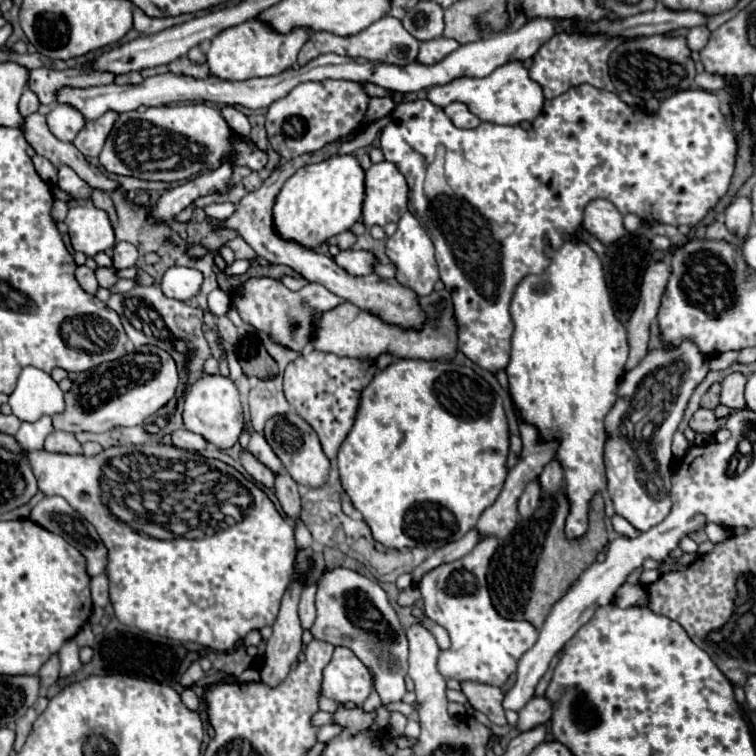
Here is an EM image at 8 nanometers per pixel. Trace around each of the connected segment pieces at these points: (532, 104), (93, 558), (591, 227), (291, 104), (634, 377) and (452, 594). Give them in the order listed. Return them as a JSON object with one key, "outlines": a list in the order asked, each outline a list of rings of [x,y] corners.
{"outlines":[[[[512,61],[508,65],[494,69],[488,77],[482,77],[482,79],[462,77],[444,87],[432,87],[428,91],[428,101],[438,107],[446,107],[448,103],[460,101],[460,103],[466,103],[470,111],[478,115],[482,121],[518,125],[520,121],[534,121],[534,117],[540,113],[544,105],[544,95],[540,85],[528,77],[526,67],[520,61]]],[[[44,497],[40,503],[36,503],[32,507],[28,519],[34,521],[34,523],[38,523],[38,525],[42,525],[44,529],[48,529],[52,533],[58,533],[66,541],[70,541],[70,545],[74,545],[82,553],[82,557],[86,557],[86,573],[90,577],[104,573],[104,567],[106,567],[106,549],[104,549],[104,545],[102,545],[96,529],[84,517],[80,517],[62,497]]],[[[594,199],[588,203],[582,229],[594,235],[602,245],[610,245],[626,233],[622,225],[622,213],[606,199]]],[[[308,81],[296,85],[286,97],[274,101],[266,113],[266,133],[274,151],[286,161],[302,155],[314,153],[328,143],[342,141],[348,135],[362,133],[366,123],[366,109],[370,95],[362,83],[356,81]]],[[[684,341],[676,349],[668,347],[668,349],[650,351],[640,361],[640,365],[626,371],[622,381],[620,381],[618,401],[610,409],[610,413],[606,415],[606,431],[610,433],[610,439],[606,441],[604,463],[606,463],[606,477],[608,477],[608,495],[614,503],[614,509],[618,515],[622,515],[638,531],[648,531],[650,527],[662,523],[672,509],[672,503],[670,503],[670,459],[672,459],[670,445],[672,445],[672,435],[676,433],[676,429],[682,421],[682,415],[684,415],[684,409],[686,409],[686,403],[688,403],[692,391],[706,377],[708,363],[710,361],[690,341]]],[[[486,535],[466,557],[438,565],[438,569],[426,573],[418,585],[426,615],[450,633],[452,645],[450,649],[440,651],[438,657],[438,671],[444,679],[456,679],[460,683],[478,681],[502,687],[510,673],[516,671],[520,657],[538,639],[538,631],[528,621],[508,621],[500,617],[490,601],[486,571],[496,547],[498,539]]]]}

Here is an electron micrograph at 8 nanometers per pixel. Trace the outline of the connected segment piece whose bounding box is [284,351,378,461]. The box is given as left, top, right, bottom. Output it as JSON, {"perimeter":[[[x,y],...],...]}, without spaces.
{"perimeter":[[[308,351],[292,361],[284,371],[284,395],[292,409],[312,425],[320,437],[322,449],[330,461],[336,461],[336,453],[354,425],[360,391],[372,381],[378,371],[374,359],[338,357],[334,353]]]}

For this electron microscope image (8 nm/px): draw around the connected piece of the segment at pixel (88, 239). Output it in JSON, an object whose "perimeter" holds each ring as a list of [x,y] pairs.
{"perimeter":[[[76,205],[68,209],[64,219],[74,251],[92,257],[114,245],[114,231],[108,215],[94,205]]]}

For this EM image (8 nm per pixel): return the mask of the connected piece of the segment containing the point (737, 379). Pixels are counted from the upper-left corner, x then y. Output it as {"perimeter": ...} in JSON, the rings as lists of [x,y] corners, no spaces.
{"perimeter":[[[732,373],[724,379],[722,383],[722,393],[720,393],[720,405],[726,405],[730,409],[744,409],[744,385],[746,377],[740,373]]]}

